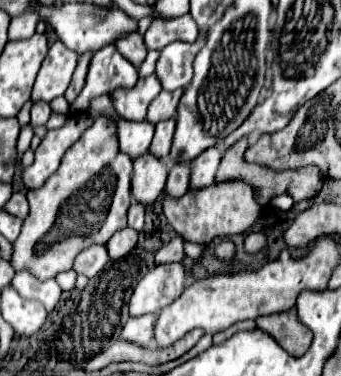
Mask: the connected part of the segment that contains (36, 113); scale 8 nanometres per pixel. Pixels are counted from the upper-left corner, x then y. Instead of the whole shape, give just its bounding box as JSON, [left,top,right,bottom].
[31,101,51,125]

